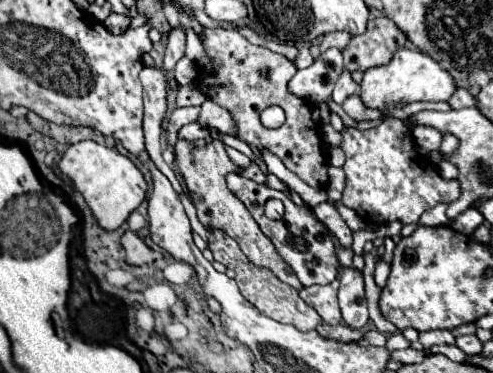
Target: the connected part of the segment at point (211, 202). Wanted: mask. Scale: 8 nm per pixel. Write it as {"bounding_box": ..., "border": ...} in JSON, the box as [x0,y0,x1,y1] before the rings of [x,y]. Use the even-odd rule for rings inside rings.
{"bounding_box":[175,139,303,289],"border":[[[179,139],[177,145],[175,145],[175,159],[177,159],[181,175],[183,175],[185,183],[187,183],[189,197],[191,197],[193,205],[197,207],[199,221],[207,229],[221,229],[221,231],[225,231],[229,237],[233,237],[239,243],[241,251],[249,257],[251,263],[271,269],[281,281],[289,283],[295,289],[301,289],[303,285],[299,283],[299,279],[293,273],[293,269],[279,257],[279,253],[275,251],[271,239],[261,233],[259,225],[255,223],[255,219],[251,217],[247,207],[227,189],[225,175],[231,173],[231,171],[237,171],[237,165],[227,157],[225,145],[221,141],[211,141],[211,143],[203,145],[203,147],[195,147],[193,141]]]}

